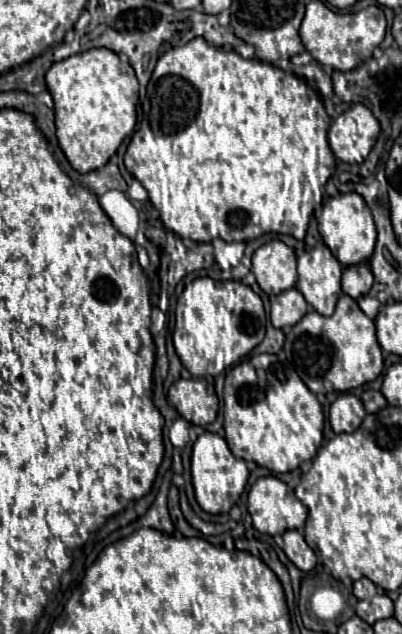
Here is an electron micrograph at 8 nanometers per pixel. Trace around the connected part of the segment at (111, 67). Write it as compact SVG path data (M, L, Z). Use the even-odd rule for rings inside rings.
M91 48L87 52L73 54L61 62L55 62L47 70L47 90L55 102L55 126L57 126L57 140L61 150L65 152L69 164L85 174L97 170L107 164L107 160L117 152L119 144L133 132L135 128L135 106L137 106L137 92L139 82L129 62L123 64L121 56L107 48Z

